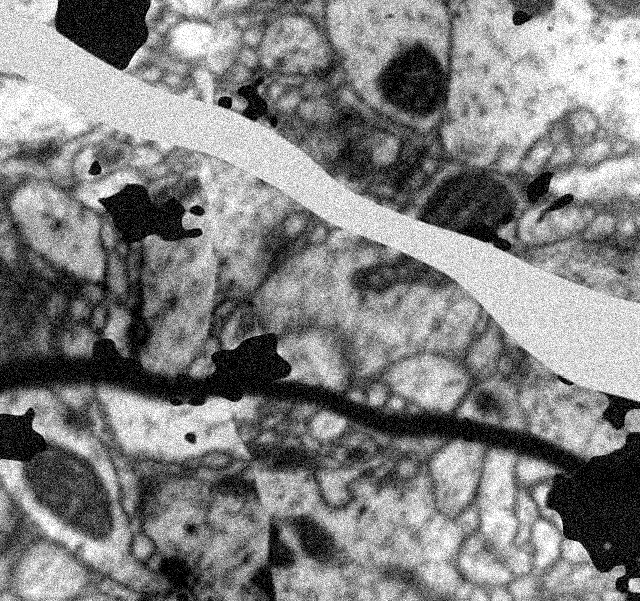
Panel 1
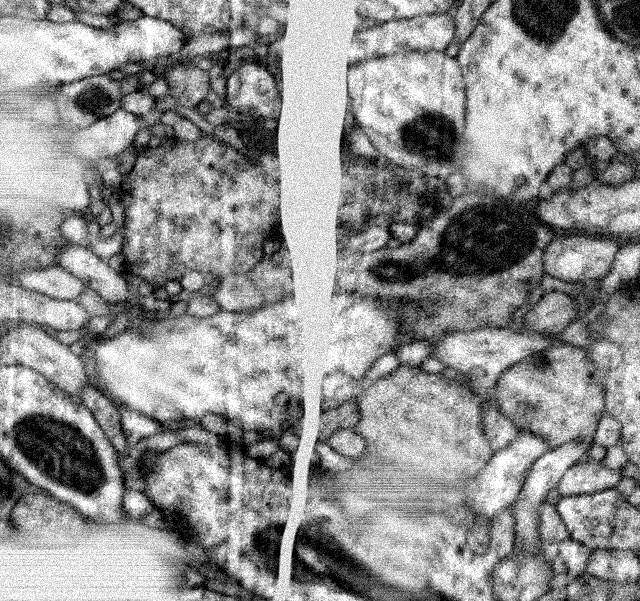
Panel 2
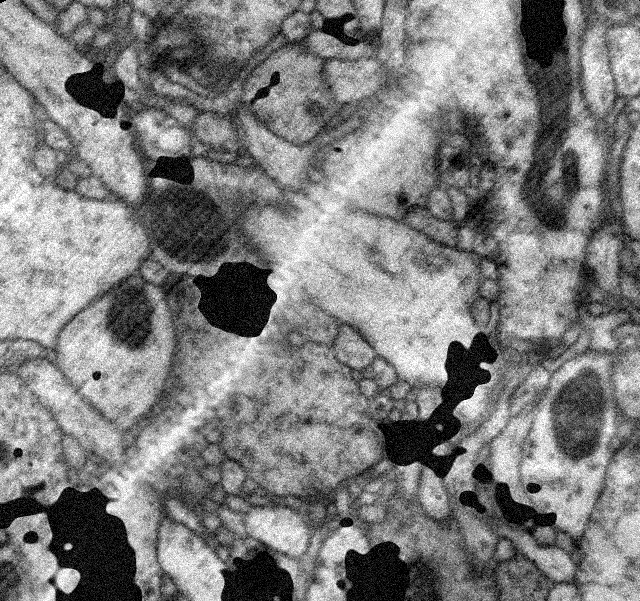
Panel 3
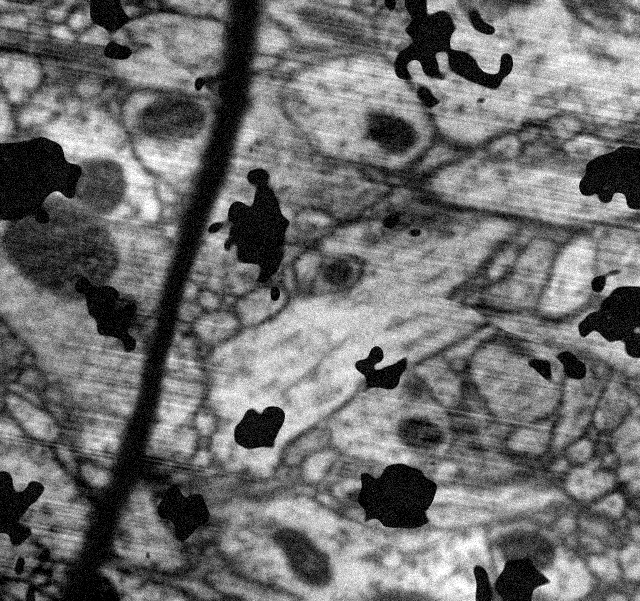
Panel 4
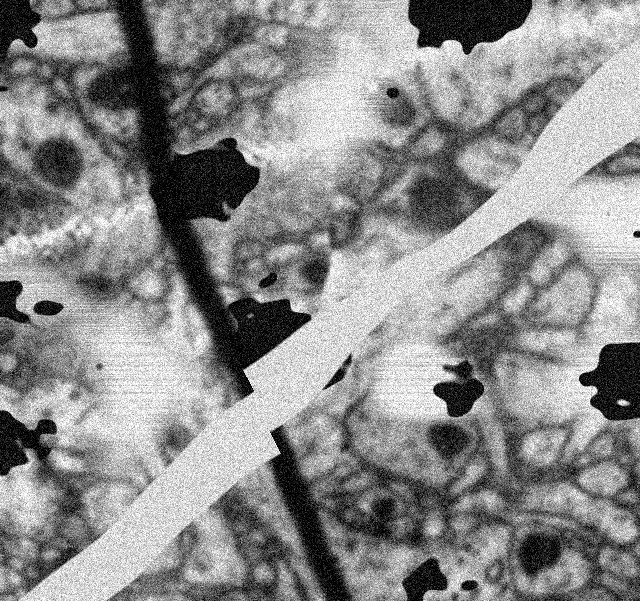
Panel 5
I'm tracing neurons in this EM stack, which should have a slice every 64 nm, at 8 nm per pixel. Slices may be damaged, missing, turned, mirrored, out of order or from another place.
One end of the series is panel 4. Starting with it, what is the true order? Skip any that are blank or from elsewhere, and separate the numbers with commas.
4, 5, 3, 2, 1

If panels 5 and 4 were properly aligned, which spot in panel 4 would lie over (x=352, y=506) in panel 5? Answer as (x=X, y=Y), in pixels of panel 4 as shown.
(x=332, y=492)

